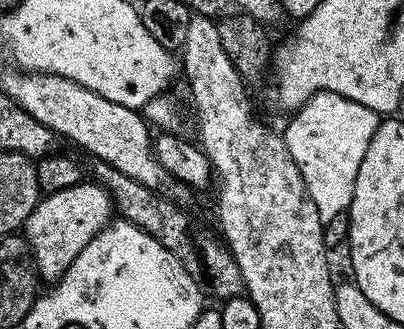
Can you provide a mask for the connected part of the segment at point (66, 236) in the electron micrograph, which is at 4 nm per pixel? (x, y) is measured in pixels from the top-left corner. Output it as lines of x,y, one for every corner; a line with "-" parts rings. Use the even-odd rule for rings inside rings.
84,180
75,186
52,190
40,197
25,223
25,237
40,279
58,280
69,264
81,256
81,248
85,248
93,236
111,225
111,210
113,214
112,195
95,180

